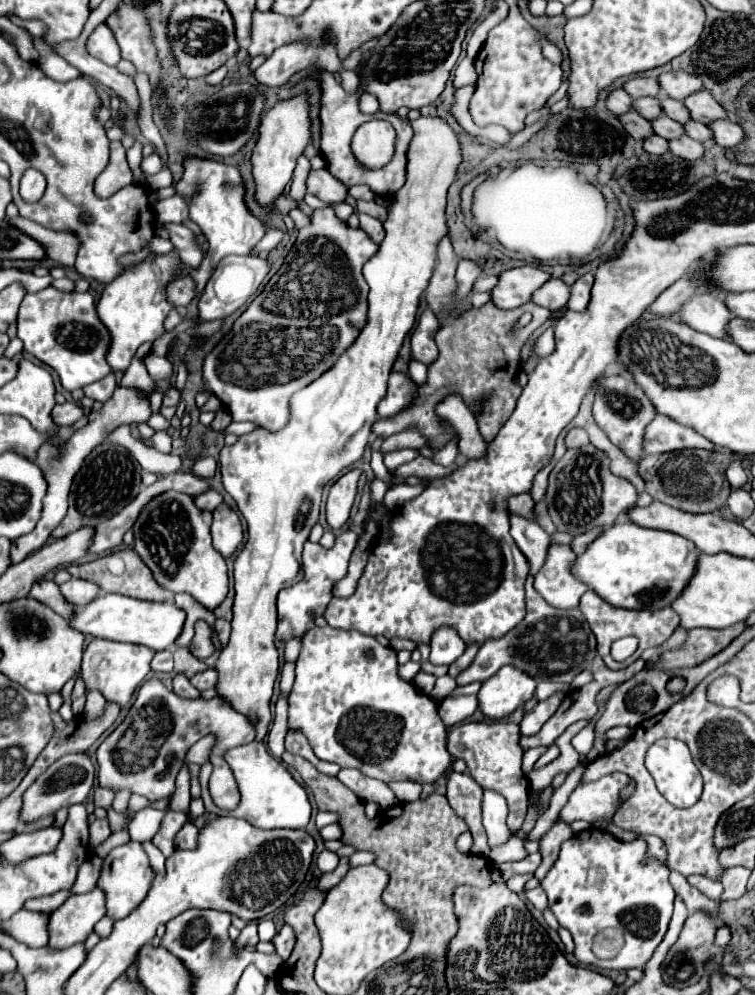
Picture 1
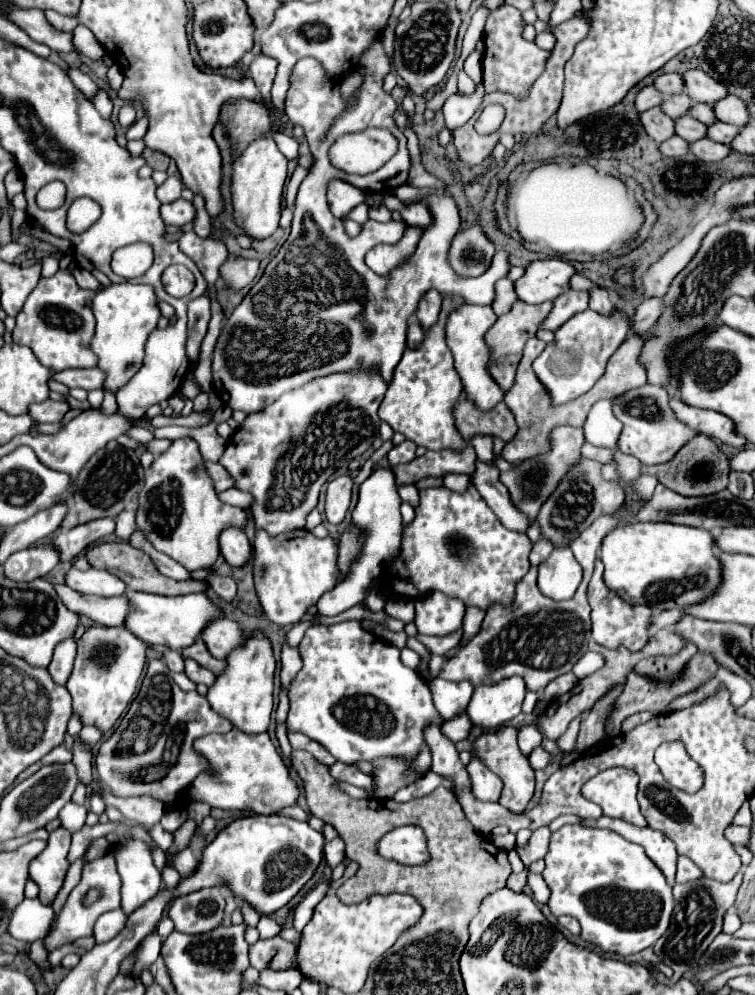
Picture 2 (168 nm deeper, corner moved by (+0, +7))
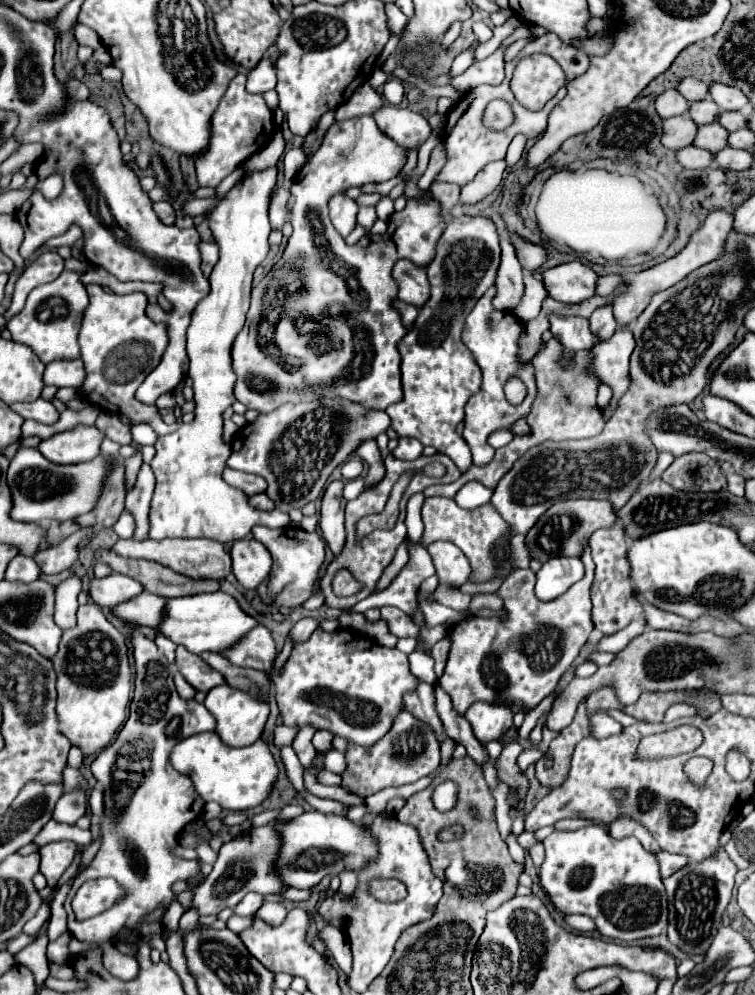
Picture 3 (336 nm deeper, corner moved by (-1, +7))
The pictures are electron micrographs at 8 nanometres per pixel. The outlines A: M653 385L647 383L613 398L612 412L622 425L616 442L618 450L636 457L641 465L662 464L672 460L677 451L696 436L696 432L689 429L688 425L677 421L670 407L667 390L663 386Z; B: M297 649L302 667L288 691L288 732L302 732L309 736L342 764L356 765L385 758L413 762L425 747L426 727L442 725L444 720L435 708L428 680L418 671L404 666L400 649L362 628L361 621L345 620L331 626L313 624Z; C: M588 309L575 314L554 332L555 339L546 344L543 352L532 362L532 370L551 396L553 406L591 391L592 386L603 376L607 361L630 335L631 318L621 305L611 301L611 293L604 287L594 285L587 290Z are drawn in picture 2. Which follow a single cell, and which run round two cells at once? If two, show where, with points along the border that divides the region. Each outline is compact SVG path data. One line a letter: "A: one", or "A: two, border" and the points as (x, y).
A: one
B: one
C: two, border (617, 306), (607, 314), (588, 309)

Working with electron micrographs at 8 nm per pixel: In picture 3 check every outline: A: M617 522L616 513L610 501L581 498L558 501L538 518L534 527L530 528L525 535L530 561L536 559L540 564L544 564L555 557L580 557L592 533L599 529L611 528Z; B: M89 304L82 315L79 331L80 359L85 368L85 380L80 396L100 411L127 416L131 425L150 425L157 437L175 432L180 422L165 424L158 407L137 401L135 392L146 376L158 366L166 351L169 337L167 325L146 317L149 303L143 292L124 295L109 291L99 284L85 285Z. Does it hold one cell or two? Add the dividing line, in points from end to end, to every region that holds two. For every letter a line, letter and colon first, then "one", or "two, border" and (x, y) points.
A: one
B: one

